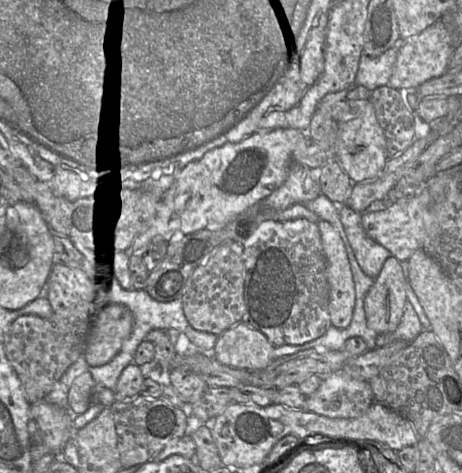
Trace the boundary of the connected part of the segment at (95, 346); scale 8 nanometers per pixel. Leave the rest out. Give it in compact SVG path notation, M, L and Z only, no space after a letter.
M108 304L94 309L83 353L90 366L110 362L120 351L133 328L133 314L120 304Z

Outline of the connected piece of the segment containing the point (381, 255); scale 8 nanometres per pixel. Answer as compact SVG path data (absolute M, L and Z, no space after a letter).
M345 203L338 206L344 231L361 269L376 279L385 260L390 257L390 251L367 235L362 225L362 213L354 211Z

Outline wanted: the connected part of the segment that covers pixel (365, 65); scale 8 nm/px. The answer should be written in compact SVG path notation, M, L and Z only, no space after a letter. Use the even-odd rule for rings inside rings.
M393 47L377 57L363 53L355 83L364 86L371 92L388 85L394 72L397 55L398 47Z

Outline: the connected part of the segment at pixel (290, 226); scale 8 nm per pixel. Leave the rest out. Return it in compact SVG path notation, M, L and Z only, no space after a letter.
M306 219L265 221L243 244L244 303L242 322L263 333L274 346L313 341L332 326L327 260L319 226Z

